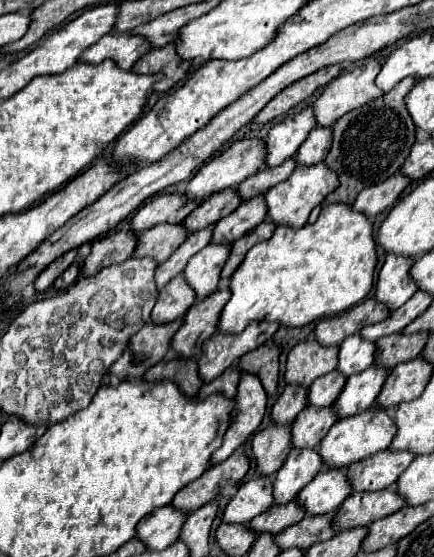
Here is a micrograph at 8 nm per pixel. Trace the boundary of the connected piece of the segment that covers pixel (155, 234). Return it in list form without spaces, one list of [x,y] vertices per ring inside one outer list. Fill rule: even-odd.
[[[159,224],[155,228],[145,230],[137,238],[137,246],[133,250],[133,258],[155,258],[157,264],[163,264],[175,248],[183,244],[187,238],[187,232],[183,224]]]

